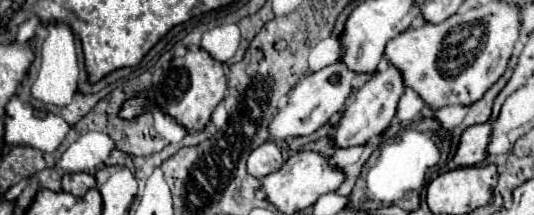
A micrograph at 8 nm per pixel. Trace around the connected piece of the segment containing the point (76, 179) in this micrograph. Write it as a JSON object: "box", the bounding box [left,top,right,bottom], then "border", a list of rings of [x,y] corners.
{"box":[62,173,96,197],"border":[[[66,173],[62,177],[62,189],[66,193],[76,195],[76,197],[84,195],[86,191],[90,191],[94,187],[96,187],[96,179],[92,175],[88,175],[88,173]]]}

